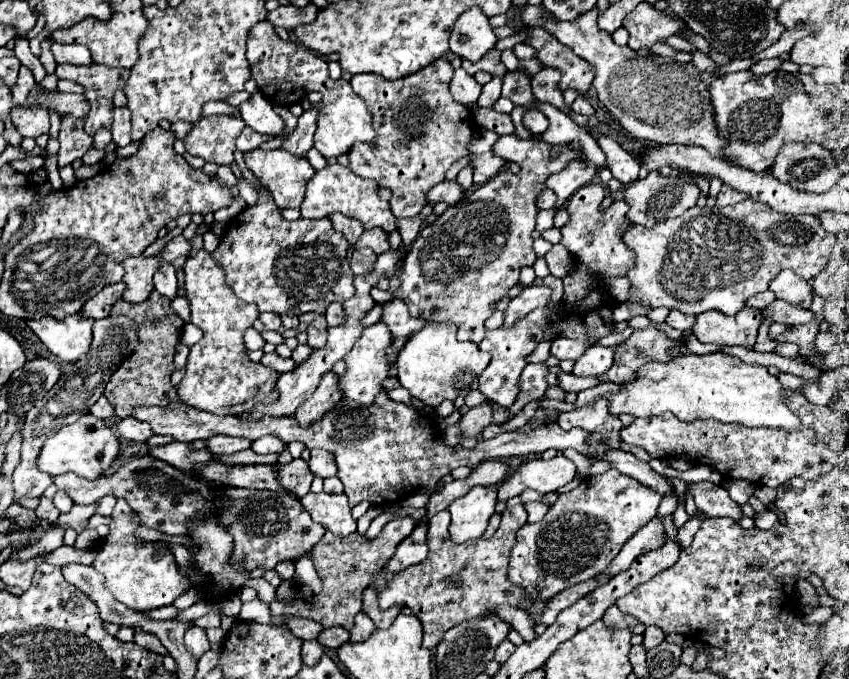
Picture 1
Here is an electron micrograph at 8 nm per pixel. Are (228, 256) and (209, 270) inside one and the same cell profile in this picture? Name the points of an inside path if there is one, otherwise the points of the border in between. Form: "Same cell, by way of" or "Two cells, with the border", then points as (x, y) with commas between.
Two cells, with the border (212, 253), (213, 258), (218, 263), (221, 263), (221, 266), (225, 269), (228, 283), (233, 288), (233, 292), (243, 302), (255, 304), (260, 313)

